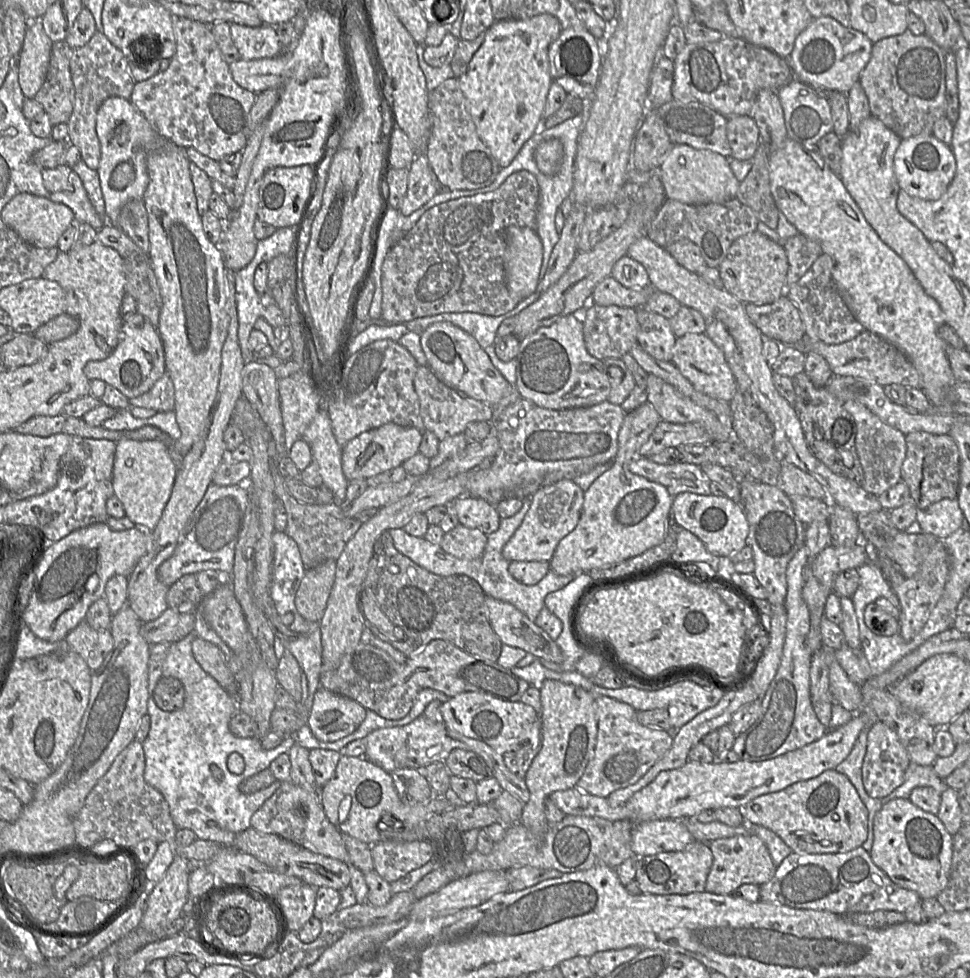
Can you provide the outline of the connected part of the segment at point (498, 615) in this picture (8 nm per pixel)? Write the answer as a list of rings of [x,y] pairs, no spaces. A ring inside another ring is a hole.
[[[485,596],[485,604],[489,622],[502,644],[523,649],[527,654],[532,654],[537,659],[562,664],[563,654],[560,648],[534,621],[531,621],[526,615],[508,602]]]

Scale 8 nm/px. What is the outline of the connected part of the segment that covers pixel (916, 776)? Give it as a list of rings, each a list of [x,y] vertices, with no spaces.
[[[910,762],[903,783],[888,795],[885,804],[897,798],[908,799],[912,790],[917,787],[930,787],[939,794],[949,788],[944,780],[936,775],[933,766],[921,766]]]

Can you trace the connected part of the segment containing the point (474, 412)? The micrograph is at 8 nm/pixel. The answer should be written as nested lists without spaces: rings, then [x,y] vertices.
[[[418,366],[414,377],[414,387],[419,397],[420,414],[425,430],[433,432],[440,441],[463,433],[471,422],[490,422],[492,419],[493,411],[489,404],[467,395],[460,396],[455,389],[442,382],[429,366]]]

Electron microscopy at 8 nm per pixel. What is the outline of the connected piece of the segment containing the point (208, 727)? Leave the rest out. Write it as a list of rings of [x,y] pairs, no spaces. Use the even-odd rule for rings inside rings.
[[[192,631],[177,642],[160,642],[150,647],[147,686],[147,714],[150,716],[150,730],[142,742],[145,755],[144,779],[149,785],[161,792],[169,805],[171,818],[178,830],[187,828],[195,833],[197,839],[230,846],[233,845],[236,834],[251,827],[252,815],[280,787],[281,782],[276,780],[268,787],[252,794],[242,793],[239,790],[239,785],[248,777],[268,769],[271,762],[280,754],[288,754],[296,740],[294,736],[288,737],[275,748],[266,750],[261,745],[261,739],[255,736],[238,737],[230,731],[231,718],[241,713],[239,700],[237,695],[232,695],[226,691],[195,660],[192,652],[192,642],[195,637],[197,634]],[[161,676],[177,678],[183,684],[185,701],[180,710],[164,711],[157,706],[153,692]],[[231,753],[238,753],[244,759],[245,766],[240,774],[234,774],[228,769],[227,761]]]

